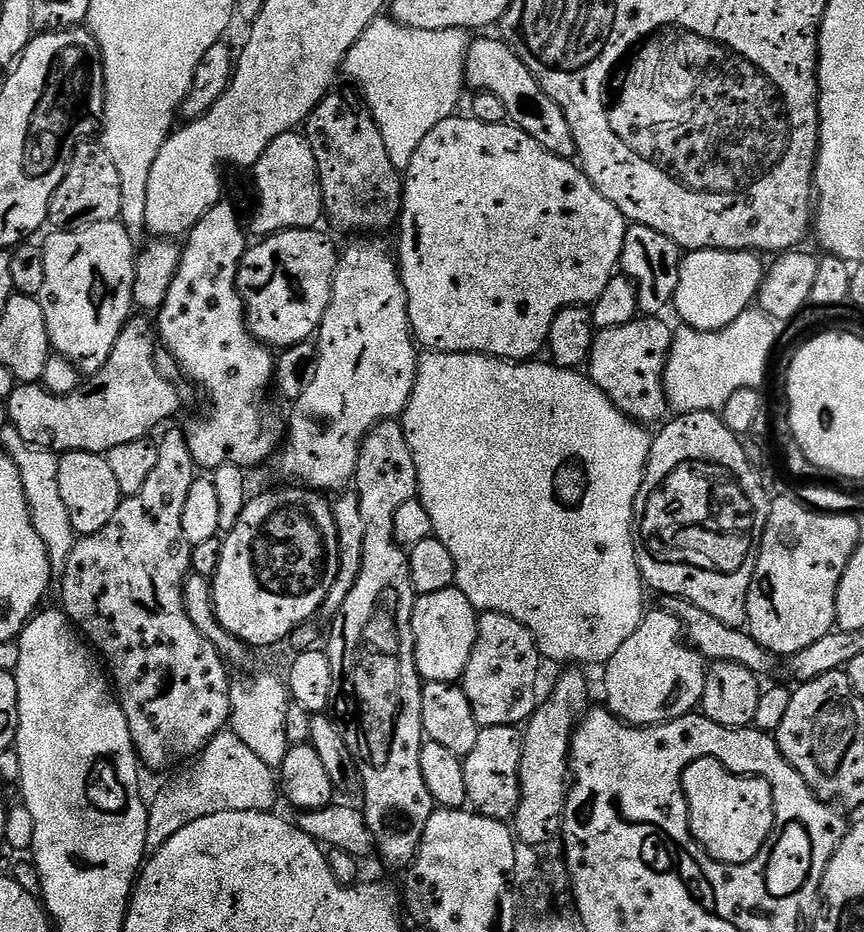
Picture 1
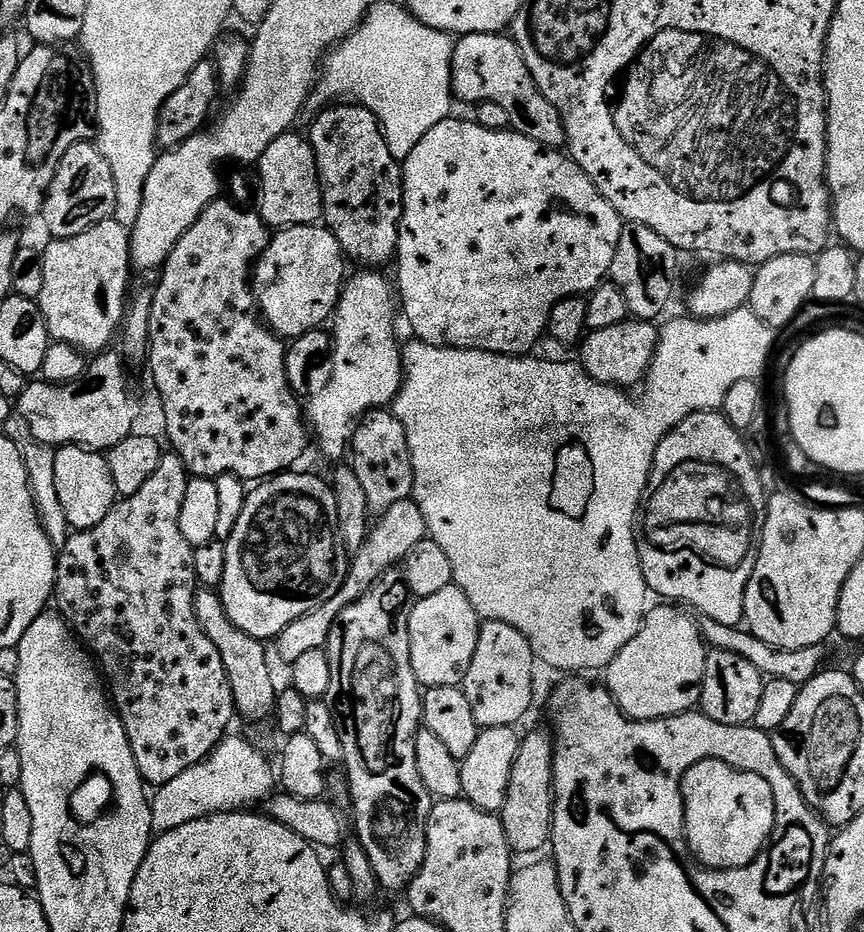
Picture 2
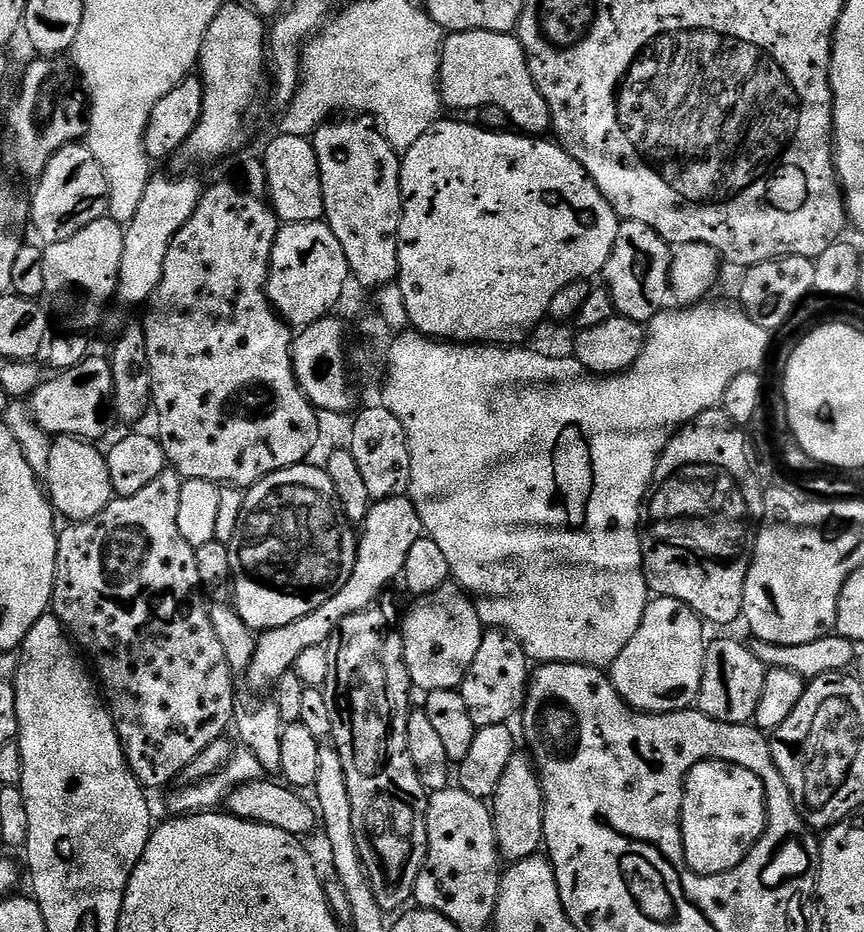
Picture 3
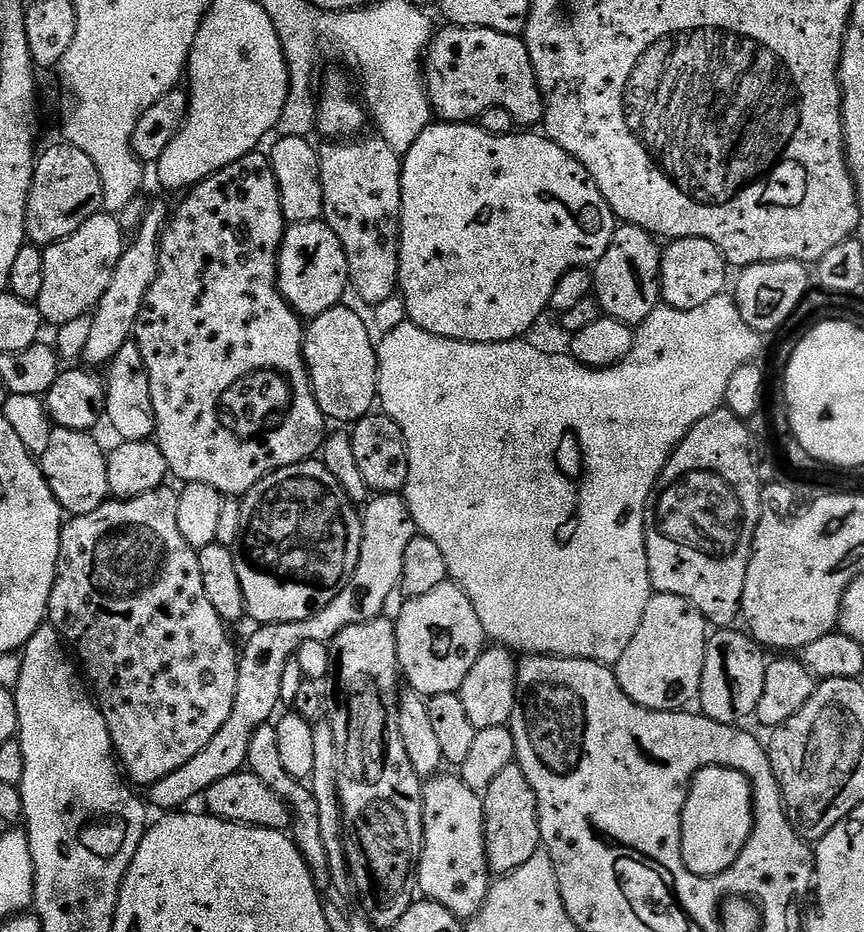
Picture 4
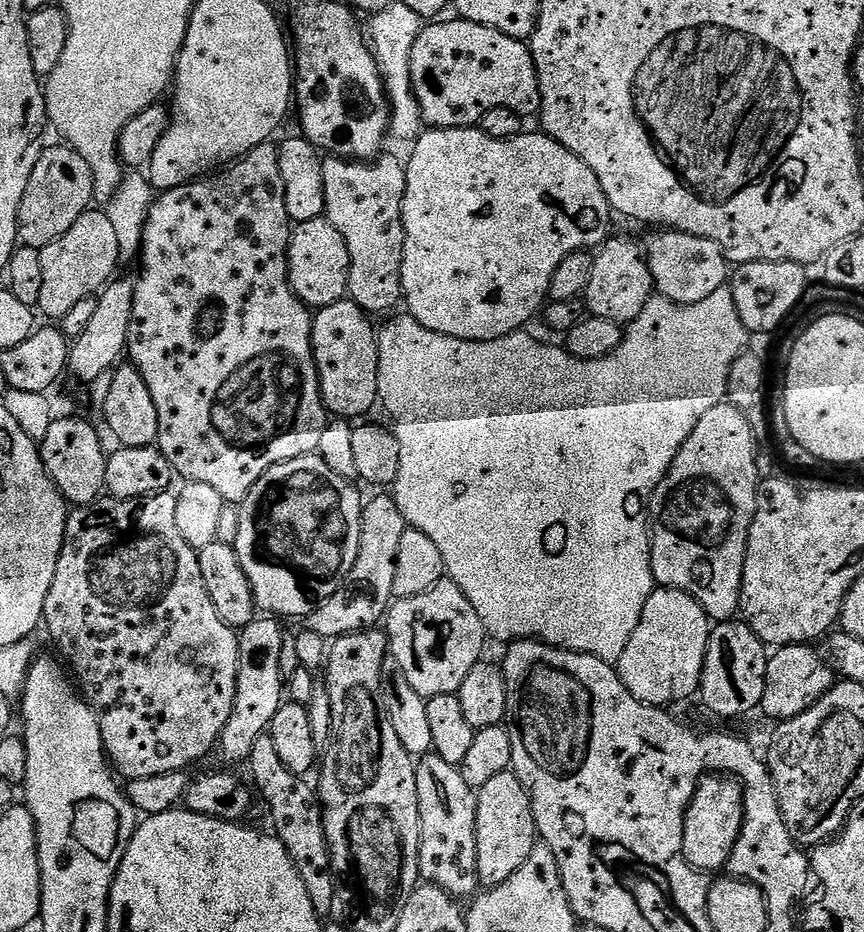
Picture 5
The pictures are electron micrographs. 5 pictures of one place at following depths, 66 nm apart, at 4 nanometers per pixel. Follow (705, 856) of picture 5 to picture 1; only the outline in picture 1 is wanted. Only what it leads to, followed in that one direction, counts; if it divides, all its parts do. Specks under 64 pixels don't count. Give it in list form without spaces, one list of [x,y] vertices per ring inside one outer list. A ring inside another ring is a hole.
[[[696,759],[681,780],[687,798],[691,834],[720,864],[742,865],[756,857],[772,832],[775,820],[773,790],[757,776],[739,776],[717,759]]]

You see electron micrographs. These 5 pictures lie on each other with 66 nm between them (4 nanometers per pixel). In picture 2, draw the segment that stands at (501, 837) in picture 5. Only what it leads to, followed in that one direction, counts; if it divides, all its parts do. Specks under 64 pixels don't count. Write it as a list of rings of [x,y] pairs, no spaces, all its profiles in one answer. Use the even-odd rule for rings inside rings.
[[[524,732],[518,746],[518,758],[514,758],[514,768],[510,770],[510,786],[506,790],[506,802],[498,813],[506,832],[506,842],[513,853],[536,852],[539,848],[547,849],[552,839],[552,815],[554,814],[552,790],[552,741],[553,733]]]

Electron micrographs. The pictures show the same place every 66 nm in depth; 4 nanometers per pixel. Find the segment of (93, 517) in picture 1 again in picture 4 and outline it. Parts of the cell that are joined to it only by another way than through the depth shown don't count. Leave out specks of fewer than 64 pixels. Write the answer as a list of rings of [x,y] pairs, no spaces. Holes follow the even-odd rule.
[[[53,427],[50,446],[46,446],[43,456],[38,460],[54,498],[69,517],[98,510],[98,506],[102,506],[110,496],[106,448],[94,437],[92,432]]]

